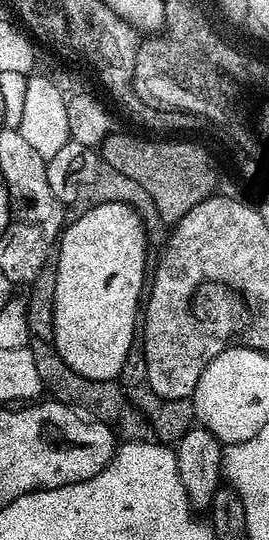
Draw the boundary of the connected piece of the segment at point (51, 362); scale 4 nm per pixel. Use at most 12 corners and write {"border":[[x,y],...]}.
{"border":[[30,335],[44,391],[125,438],[147,420],[117,380],[75,374],[50,340]]}

